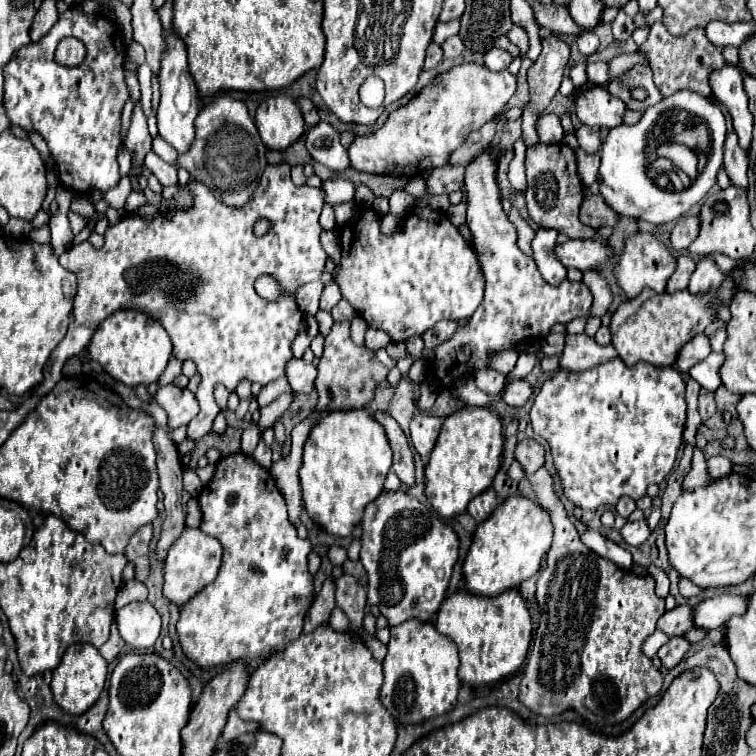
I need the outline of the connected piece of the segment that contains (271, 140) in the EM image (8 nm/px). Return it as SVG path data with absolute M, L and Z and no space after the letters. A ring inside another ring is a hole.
M273 96L261 102L255 112L255 124L269 150L285 150L305 130L299 106L287 96Z

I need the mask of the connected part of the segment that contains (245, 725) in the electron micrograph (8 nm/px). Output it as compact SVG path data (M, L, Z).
M231 710L229 712L229 720L227 720L227 726L223 728L223 740L233 740L233 738L237 738L237 736L241 736L241 734L245 734L245 732L257 732L259 730L259 726L255 724L255 722L245 722L245 720L241 720L239 716L237 716L237 712L235 710Z

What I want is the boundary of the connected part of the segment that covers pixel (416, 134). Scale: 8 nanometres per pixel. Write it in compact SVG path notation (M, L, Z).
M459 64L449 72L437 74L429 86L425 86L419 94L415 94L405 106L397 108L389 114L387 122L369 136L357 136L349 148L351 168L367 174L393 174L413 178L423 170L443 168L451 154L461 146L461 142L475 130L479 130L485 122L499 116L505 110L507 100L515 92L515 76L509 70L493 72L485 68L485 64Z

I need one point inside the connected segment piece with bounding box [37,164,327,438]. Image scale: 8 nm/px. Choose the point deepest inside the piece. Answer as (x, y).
(194, 270)

